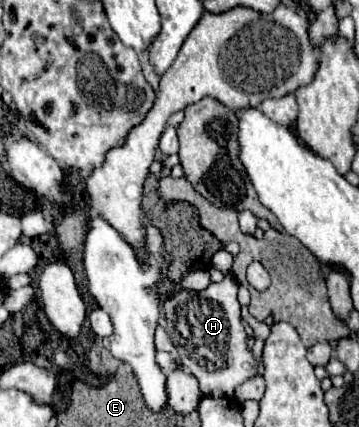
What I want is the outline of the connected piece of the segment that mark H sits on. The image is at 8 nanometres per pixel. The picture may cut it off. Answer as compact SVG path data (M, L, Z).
M229 273L223 277L223 281L211 283L203 291L175 289L163 301L167 333L179 351L181 365L195 375L205 397L235 399L235 389L257 375L259 363L247 347L237 289L239 285Z

